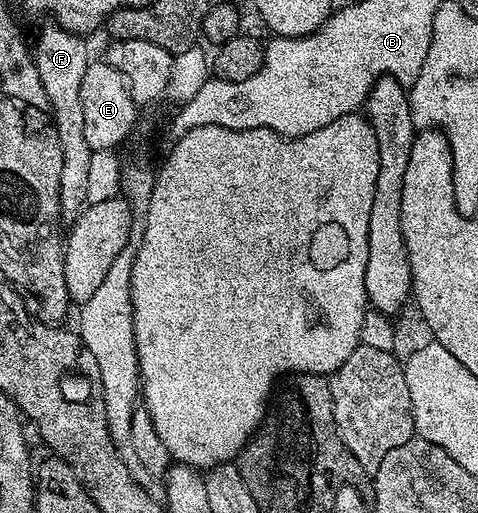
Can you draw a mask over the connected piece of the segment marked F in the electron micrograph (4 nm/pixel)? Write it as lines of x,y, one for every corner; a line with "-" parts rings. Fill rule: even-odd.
48,22
40,32
36,44
34,40
34,59
38,78
42,78
42,86
46,90
50,119
58,130
58,142
62,146
62,174
58,174
58,198
60,199
60,215
65,221
71,222
80,217
80,211
88,204
86,190
88,188
88,171
90,170
90,158
93,150
86,143
86,133
82,129
86,127
86,117
82,115
82,78
86,74
86,66
90,62
85,37
76,36
73,32
67,32
61,24

